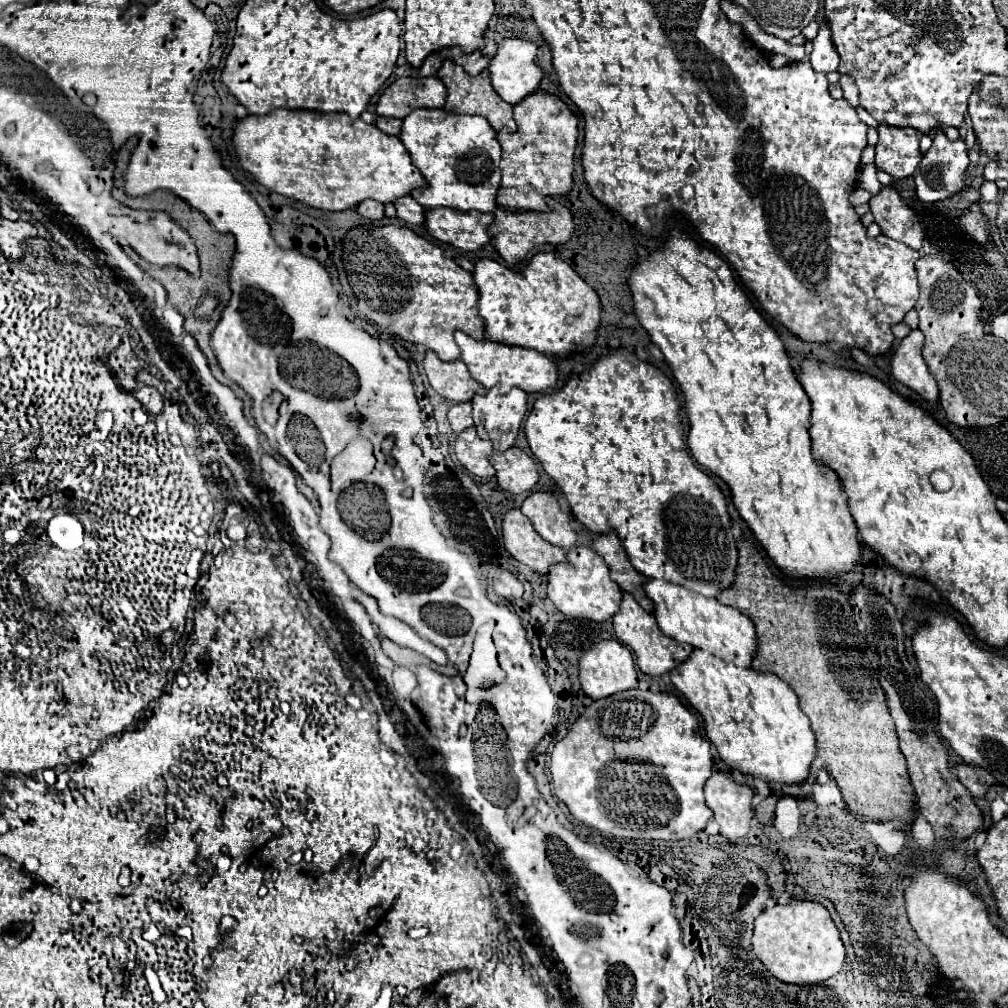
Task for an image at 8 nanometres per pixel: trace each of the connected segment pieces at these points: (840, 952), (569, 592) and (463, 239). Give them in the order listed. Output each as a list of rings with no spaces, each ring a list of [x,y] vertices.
[[[793,900],[785,906],[777,904],[769,910],[763,910],[755,920],[753,952],[777,980],[787,984],[819,984],[835,976],[841,970],[841,964],[845,960],[845,948],[829,912],[819,902],[807,902],[807,900]]]
[[[575,546],[567,552],[567,564],[555,564],[547,576],[547,594],[551,602],[569,618],[587,618],[593,622],[605,622],[615,612],[623,598],[621,588],[611,580],[609,566],[589,546]]]
[[[433,208],[425,212],[425,226],[433,238],[461,248],[463,252],[475,252],[491,242],[487,228],[493,222],[493,218],[493,214]]]

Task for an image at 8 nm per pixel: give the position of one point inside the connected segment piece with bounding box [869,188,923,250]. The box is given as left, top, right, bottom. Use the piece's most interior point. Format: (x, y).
(896, 220)

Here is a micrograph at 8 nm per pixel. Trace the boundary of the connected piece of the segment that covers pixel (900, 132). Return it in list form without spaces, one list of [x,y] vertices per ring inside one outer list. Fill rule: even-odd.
[[[879,126],[879,142],[875,146],[875,166],[879,170],[885,170],[895,180],[909,178],[915,174],[921,156],[919,138],[913,128]]]

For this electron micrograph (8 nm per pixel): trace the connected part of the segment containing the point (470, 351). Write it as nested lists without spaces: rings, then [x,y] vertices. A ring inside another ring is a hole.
[[[455,332],[455,342],[461,348],[461,360],[467,364],[471,376],[487,390],[499,386],[501,392],[505,394],[511,388],[521,388],[527,394],[533,394],[533,392],[543,392],[547,388],[553,388],[557,384],[557,366],[549,356],[543,356],[541,352],[519,348],[519,346],[507,346],[491,340],[475,340],[463,332]]]

